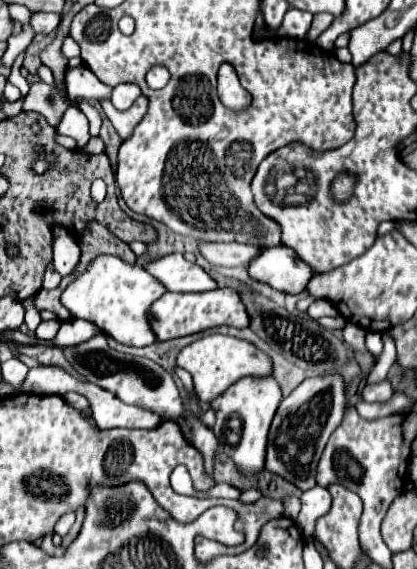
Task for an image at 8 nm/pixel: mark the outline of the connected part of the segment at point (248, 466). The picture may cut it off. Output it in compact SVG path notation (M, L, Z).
M246 376L234 382L218 400L214 400L212 408L216 412L214 434L220 444L220 452L238 464L240 472L244 474L258 474L264 468L264 454L266 454L266 436L270 422L278 404L282 402L282 392L274 376Z

